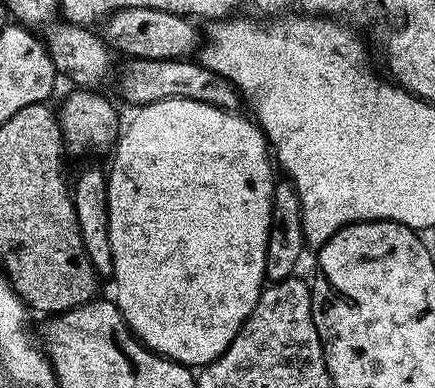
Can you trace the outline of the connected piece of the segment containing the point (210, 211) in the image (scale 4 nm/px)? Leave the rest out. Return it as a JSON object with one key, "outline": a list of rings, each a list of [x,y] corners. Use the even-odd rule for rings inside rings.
{"outline":[[[165,100],[142,106],[133,120],[120,133],[113,151],[111,168],[107,170],[109,192],[109,244],[113,244],[113,301],[123,314],[132,334],[149,350],[162,358],[180,362],[182,366],[202,368],[217,360],[229,348],[245,320],[253,312],[259,295],[265,289],[265,260],[268,252],[268,236],[272,224],[272,192],[275,176],[267,163],[267,148],[260,128],[241,117],[240,113],[223,110],[215,105],[195,100]]]}

